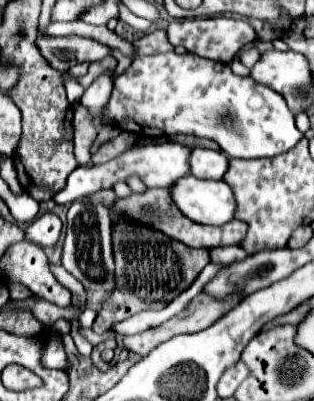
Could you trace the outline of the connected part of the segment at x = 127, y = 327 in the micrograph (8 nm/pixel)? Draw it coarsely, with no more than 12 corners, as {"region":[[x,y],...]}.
{"region":[[226,265],[204,267],[184,295],[160,311],[142,311],[114,323],[116,335],[134,335],[162,325],[202,291],[204,283]]}

